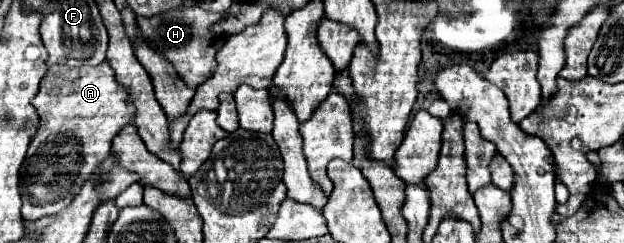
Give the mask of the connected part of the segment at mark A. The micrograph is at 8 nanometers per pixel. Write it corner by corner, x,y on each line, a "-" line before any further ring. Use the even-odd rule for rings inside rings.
104,60
102,64
98,64
98,66
78,66
71,68
66,65
53,65
49,67
46,76
44,76
42,82
40,82
40,92
36,94
36,98
32,98
32,106
36,108
36,112
38,112
38,116
40,116
40,124
38,124
36,136
32,138
32,142
30,142
30,146
28,146
28,154
26,154
26,160
24,160
22,170
20,170
20,194
22,194
22,202
24,202
24,204
22,204
22,218
34,222
34,220
38,220
38,218
42,218
42,216
60,212
62,208
66,208
66,206
78,196
78,192
80,192
80,188
84,186
84,182
92,178
92,172
94,172
94,170
98,168
98,164
110,154
114,136
116,136
126,124
130,124
130,122
134,120
136,106
130,102
130,90
116,80
116,74
114,74
112,66
110,66
106,60

